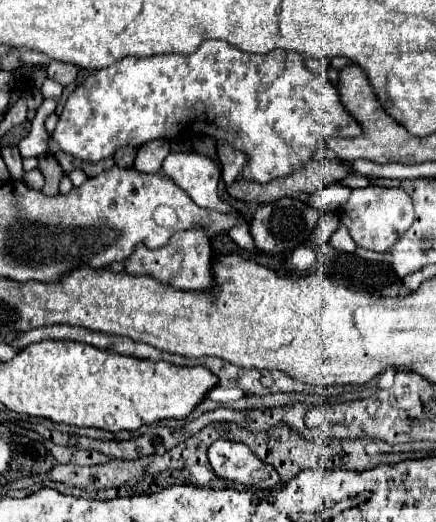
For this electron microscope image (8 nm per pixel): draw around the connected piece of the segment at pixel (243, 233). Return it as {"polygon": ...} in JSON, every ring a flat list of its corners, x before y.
{"polygon":[[243,219,239,221,237,227,233,227,233,231,229,233,229,237,231,237,239,247,243,247,243,249,247,249,247,251,255,251,253,239,251,239,251,235,249,235,249,227,247,227,247,223,243,223]]}

